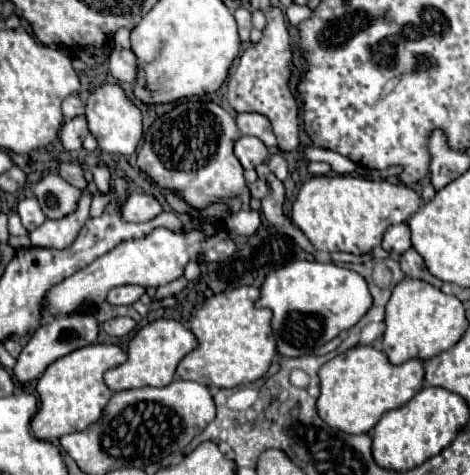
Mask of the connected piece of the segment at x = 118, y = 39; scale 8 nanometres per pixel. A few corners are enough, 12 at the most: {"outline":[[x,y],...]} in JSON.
{"outline":[[118,29],[112,37],[114,49],[130,49],[130,31]]}

